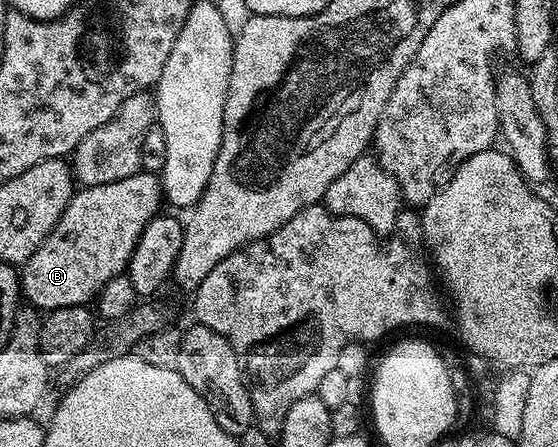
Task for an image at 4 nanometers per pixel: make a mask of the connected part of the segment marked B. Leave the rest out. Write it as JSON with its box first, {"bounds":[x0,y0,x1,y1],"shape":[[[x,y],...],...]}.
{"bounds":[21,172,165,312],"shape":[[[140,172],[125,180],[117,180],[104,186],[89,186],[76,189],[71,195],[65,212],[57,220],[53,232],[33,252],[33,256],[21,270],[21,294],[30,305],[40,312],[50,312],[57,308],[87,306],[98,299],[101,288],[113,280],[113,276],[124,273],[131,263],[137,240],[141,232],[160,213],[165,195],[162,181],[154,173]]]}

